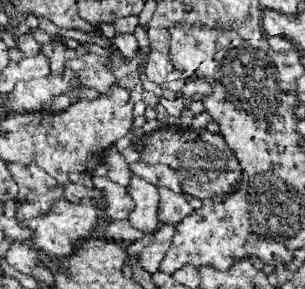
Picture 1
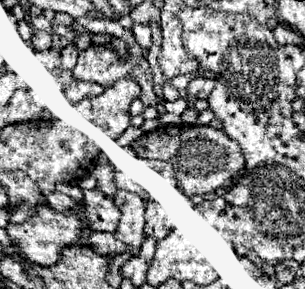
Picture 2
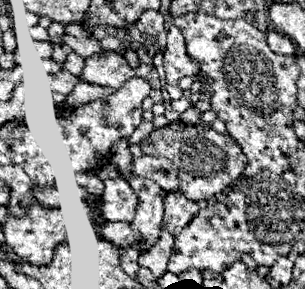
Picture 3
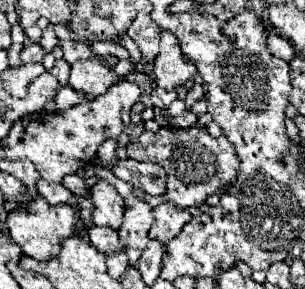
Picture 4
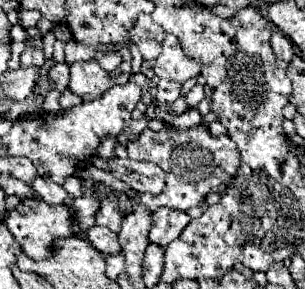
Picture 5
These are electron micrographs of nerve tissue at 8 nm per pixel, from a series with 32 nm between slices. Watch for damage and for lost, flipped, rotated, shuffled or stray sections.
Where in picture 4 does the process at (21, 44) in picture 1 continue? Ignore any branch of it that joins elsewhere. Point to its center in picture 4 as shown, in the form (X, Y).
(32, 54)

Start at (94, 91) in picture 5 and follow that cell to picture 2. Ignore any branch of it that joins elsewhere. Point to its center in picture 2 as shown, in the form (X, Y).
(100, 64)

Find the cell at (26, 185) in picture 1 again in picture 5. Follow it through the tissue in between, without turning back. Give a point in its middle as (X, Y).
(21, 168)

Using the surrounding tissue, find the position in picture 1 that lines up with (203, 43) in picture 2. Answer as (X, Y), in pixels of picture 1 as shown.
(190, 54)

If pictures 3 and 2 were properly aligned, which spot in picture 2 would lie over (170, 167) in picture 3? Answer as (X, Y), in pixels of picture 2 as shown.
(164, 167)

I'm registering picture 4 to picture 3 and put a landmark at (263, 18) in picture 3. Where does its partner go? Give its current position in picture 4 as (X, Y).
(261, 21)

